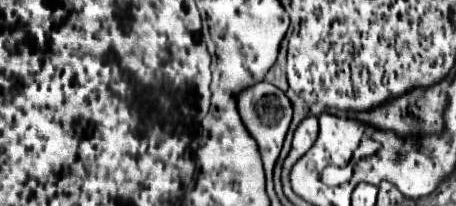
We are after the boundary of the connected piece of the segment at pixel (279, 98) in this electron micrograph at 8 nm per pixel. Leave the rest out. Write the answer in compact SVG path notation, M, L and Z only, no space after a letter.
M260 81L252 87L246 87L240 95L238 95L238 111L240 117L248 129L248 133L256 139L260 155L262 155L262 163L264 163L264 171L272 171L274 163L280 155L288 125L292 121L292 105L288 101L288 97L274 85Z

